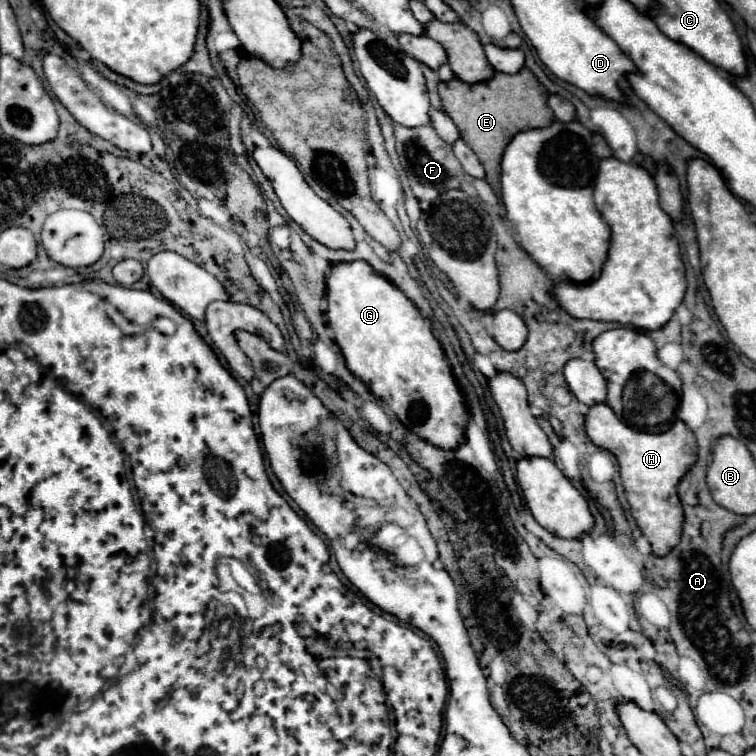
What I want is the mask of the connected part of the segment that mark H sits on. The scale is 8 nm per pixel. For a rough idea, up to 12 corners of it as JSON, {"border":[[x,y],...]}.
{"border":[[608,404],[586,414],[616,456],[630,512],[654,555],[678,544],[676,486],[698,444],[682,420],[640,431]]}

